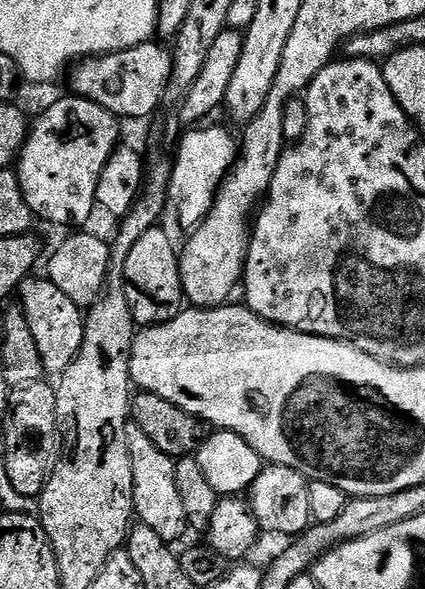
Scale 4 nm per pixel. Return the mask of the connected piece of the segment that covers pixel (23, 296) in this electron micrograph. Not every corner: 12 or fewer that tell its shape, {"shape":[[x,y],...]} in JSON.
{"shape":[[28,277],[18,306],[49,376],[78,357],[85,312],[48,278]]}

